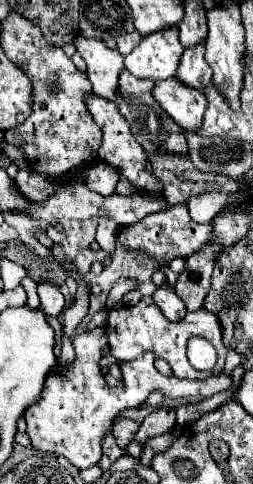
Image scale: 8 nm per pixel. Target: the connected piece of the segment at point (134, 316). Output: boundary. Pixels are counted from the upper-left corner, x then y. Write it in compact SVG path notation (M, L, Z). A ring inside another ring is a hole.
M151 296L141 298L135 306L115 306L113 310L109 310L109 314L107 314L107 336L109 336L109 350L117 360L129 362L129 360L135 360L137 356L141 356L143 352L149 350L157 358L163 358L163 360L169 362L173 376L189 378L189 380L201 380L201 378L221 374L223 364L225 364L225 354L227 354L225 346L221 344L221 324L217 324L215 314L199 308L197 312L189 312L181 322L173 324L173 322L165 320L165 316L161 314L161 310L157 308L157 304L153 302ZM191 336L203 336L205 340L209 340L217 348L215 368L201 372L201 370L195 370L189 364L185 350L187 350L187 340Z

